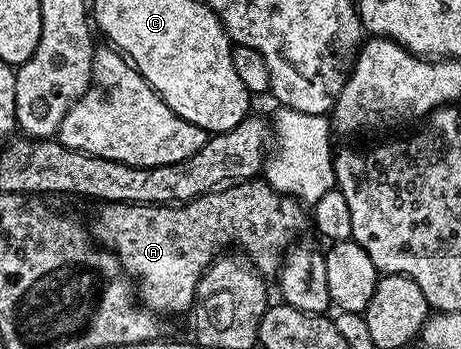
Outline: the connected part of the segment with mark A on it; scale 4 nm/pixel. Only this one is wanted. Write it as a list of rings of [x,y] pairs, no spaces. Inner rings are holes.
[[[263,179],[241,181],[184,205],[104,203],[97,209],[94,233],[99,244],[115,253],[125,274],[134,282],[143,308],[157,315],[187,314],[204,270],[221,250],[235,246],[235,241],[261,274],[279,270],[288,241],[295,242],[304,224],[310,221],[301,202],[274,191]]]

